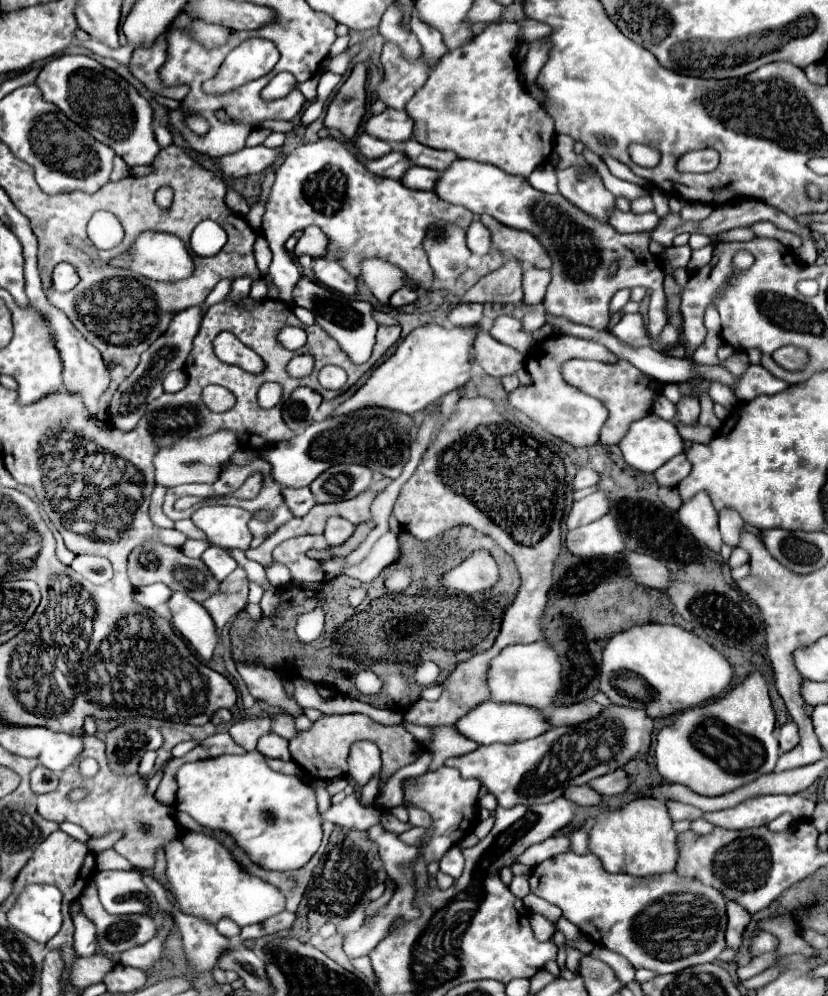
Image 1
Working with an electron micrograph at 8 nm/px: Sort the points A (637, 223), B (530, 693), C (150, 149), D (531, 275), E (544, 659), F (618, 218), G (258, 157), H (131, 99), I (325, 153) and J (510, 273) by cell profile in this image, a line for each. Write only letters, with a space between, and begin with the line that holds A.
A F
B E
C H
D
G
I
J

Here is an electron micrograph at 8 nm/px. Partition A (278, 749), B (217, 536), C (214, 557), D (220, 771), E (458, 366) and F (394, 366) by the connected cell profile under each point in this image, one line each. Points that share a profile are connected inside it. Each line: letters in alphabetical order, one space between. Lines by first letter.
A
B
C
D
E F

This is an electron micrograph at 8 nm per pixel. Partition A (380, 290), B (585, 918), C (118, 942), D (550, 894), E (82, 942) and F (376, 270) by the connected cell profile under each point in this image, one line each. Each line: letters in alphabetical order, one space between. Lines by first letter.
A F
B D
C
E

